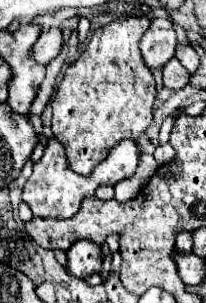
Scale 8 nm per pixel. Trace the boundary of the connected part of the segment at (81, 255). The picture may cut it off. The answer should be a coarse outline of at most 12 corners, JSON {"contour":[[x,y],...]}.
{"contour":[[76,241],[68,249],[68,271],[86,279],[102,271],[100,245]]}

